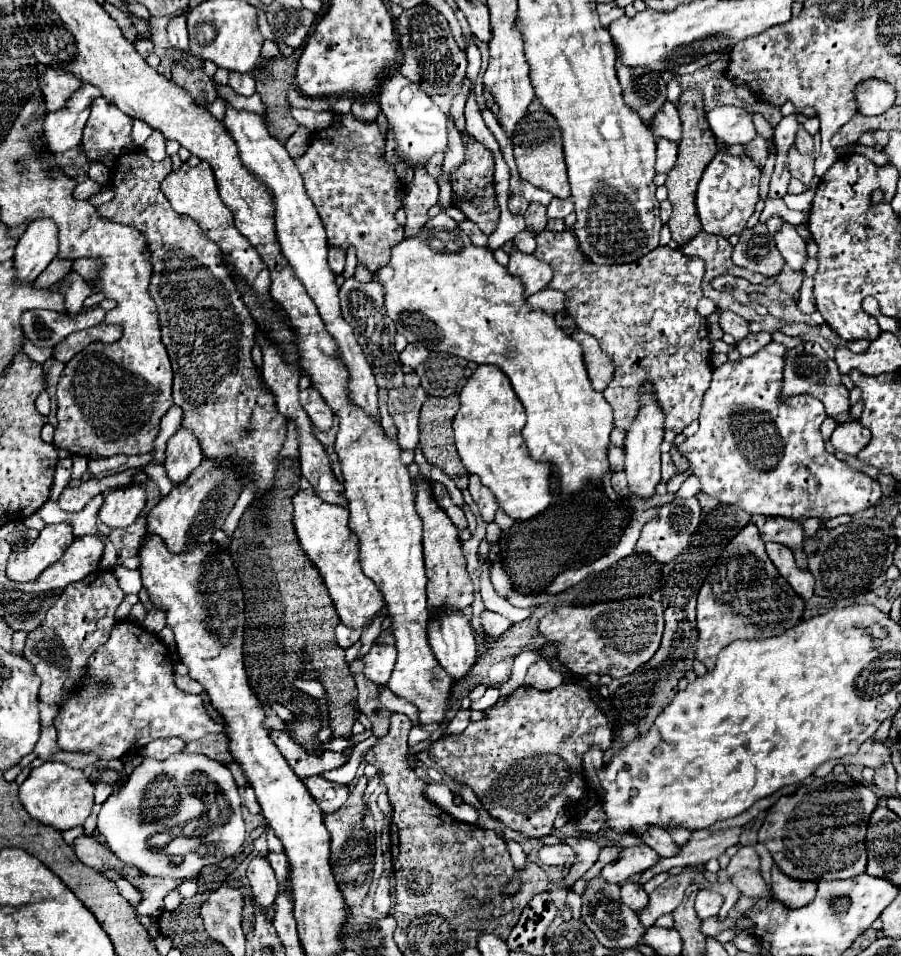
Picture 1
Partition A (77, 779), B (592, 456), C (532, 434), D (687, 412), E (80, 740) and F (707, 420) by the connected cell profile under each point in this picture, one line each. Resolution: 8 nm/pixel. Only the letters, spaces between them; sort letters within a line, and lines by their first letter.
A
B C
D
E
F

